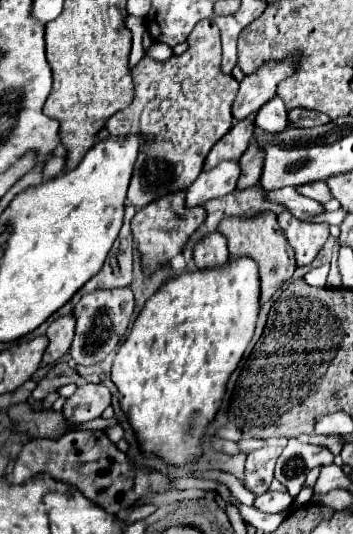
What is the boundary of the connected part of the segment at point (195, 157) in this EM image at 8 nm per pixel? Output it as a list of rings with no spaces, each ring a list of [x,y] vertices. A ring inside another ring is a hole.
[[[203,19],[191,31],[189,49],[183,55],[173,55],[167,61],[153,61],[153,59],[143,57],[141,63],[133,67],[135,99],[125,111],[115,113],[107,121],[107,129],[115,137],[143,135],[145,139],[145,143],[139,147],[139,155],[133,167],[133,177],[131,177],[129,191],[127,191],[127,199],[137,209],[157,201],[159,197],[187,189],[199,177],[205,157],[211,151],[211,147],[233,127],[231,105],[235,101],[239,83],[231,75],[219,73],[219,61],[221,61],[219,27],[211,19]]]

